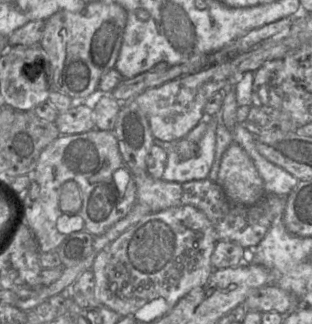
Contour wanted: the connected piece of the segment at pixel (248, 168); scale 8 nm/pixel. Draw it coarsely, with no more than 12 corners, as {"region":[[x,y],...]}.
{"region":[[236,142],[215,182],[237,205],[266,195],[252,159]]}

